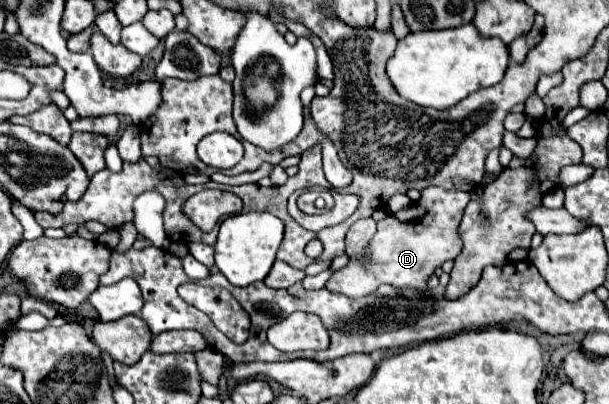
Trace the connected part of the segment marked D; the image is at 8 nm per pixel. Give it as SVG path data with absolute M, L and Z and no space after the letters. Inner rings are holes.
M439 186L425 188L419 202L377 222L377 234L369 246L369 260L365 264L349 260L343 270L329 278L325 288L349 298L365 298L365 294L373 294L373 290L381 284L427 290L427 280L435 274L435 270L445 260L461 254L461 238L457 228L469 200L471 196L467 192L449 192Z

